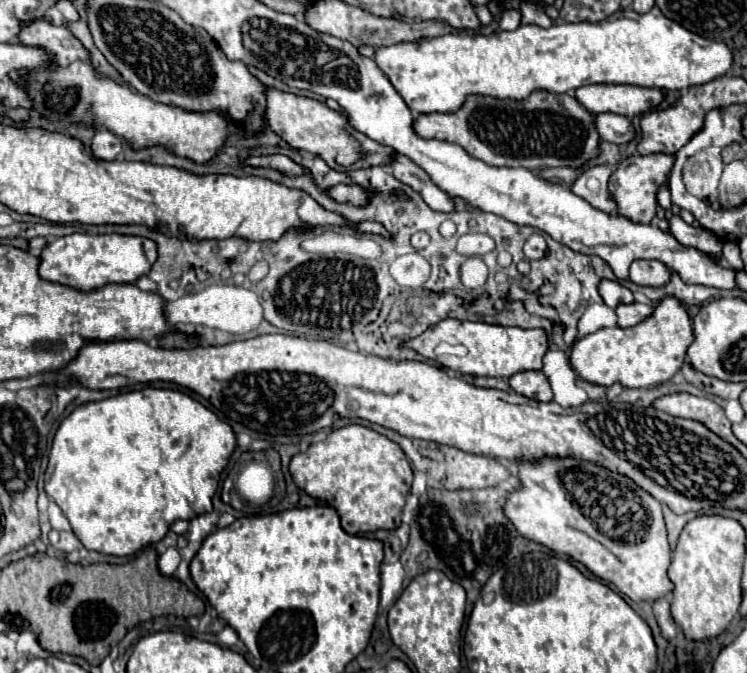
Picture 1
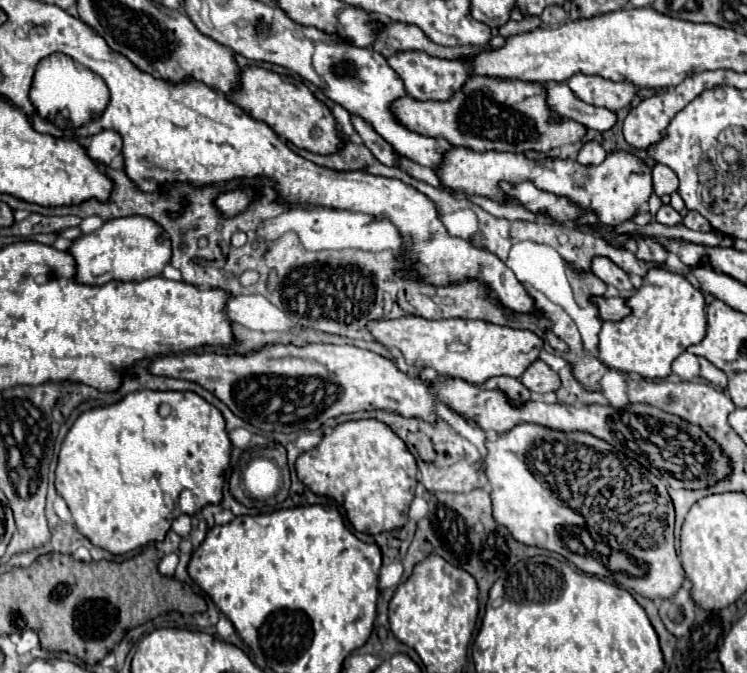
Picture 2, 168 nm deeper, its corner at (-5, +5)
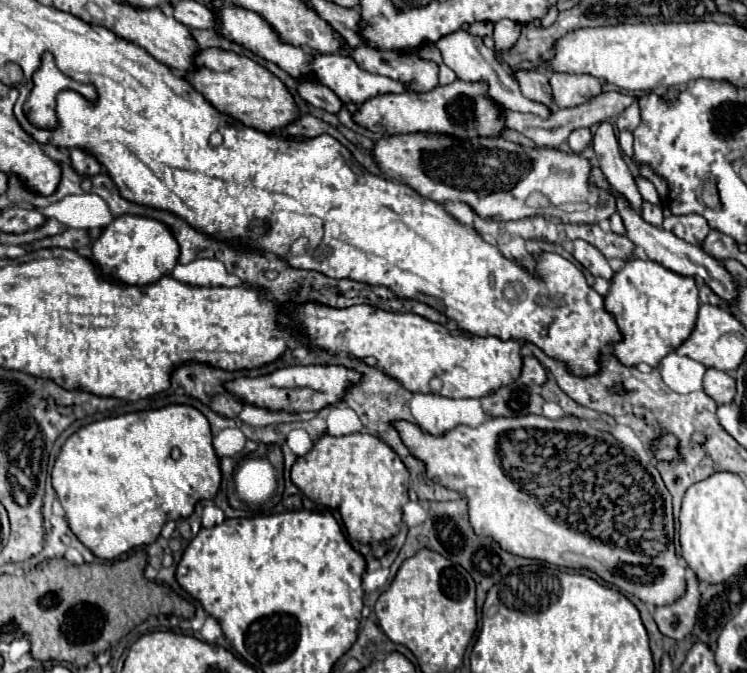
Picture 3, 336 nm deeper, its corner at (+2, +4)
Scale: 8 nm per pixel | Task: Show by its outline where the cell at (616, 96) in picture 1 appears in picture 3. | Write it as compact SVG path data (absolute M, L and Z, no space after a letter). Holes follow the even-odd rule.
M551 72L549 84L553 90L553 104L557 108L579 106L579 102L587 102L601 90L601 80L591 74L567 74L567 72Z

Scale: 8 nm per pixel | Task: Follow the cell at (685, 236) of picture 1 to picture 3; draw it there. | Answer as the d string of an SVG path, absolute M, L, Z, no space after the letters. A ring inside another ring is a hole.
M643 202L641 216L643 216L645 222L649 222L649 224L653 224L653 226L661 226L661 224L663 224L663 210L661 210L661 206Z

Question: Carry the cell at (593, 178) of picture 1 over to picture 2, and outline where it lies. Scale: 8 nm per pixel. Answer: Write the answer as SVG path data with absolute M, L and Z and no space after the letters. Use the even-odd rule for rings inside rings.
M594 141L584 143L584 147L580 149L580 153L576 157L576 161L580 165L584 165L584 167L588 167L588 165L600 165L604 159L606 159L606 151L598 143L594 143Z

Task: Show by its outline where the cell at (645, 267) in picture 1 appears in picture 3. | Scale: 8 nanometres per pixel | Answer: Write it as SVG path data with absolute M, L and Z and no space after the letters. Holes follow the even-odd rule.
M607 120L601 122L593 134L593 150L597 154L595 156L597 166L603 170L611 186L619 190L631 202L631 206L635 206L635 210L639 210L639 202L643 202L643 198L635 186L633 174L629 172L627 164L621 158L617 136L613 132L613 126Z

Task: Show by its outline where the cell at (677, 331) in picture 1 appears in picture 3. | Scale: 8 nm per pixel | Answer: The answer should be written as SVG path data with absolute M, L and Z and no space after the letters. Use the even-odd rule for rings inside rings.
M631 256L609 282L605 310L611 312L623 334L623 340L613 346L615 356L625 366L657 366L663 356L673 352L671 346L687 340L695 326L699 310L697 284L693 276L681 276L655 260Z

